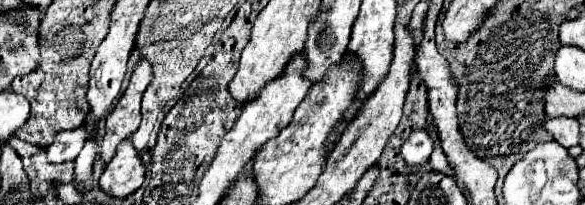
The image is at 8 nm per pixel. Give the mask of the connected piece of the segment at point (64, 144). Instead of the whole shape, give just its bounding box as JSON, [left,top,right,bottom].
[46,125,86,163]

